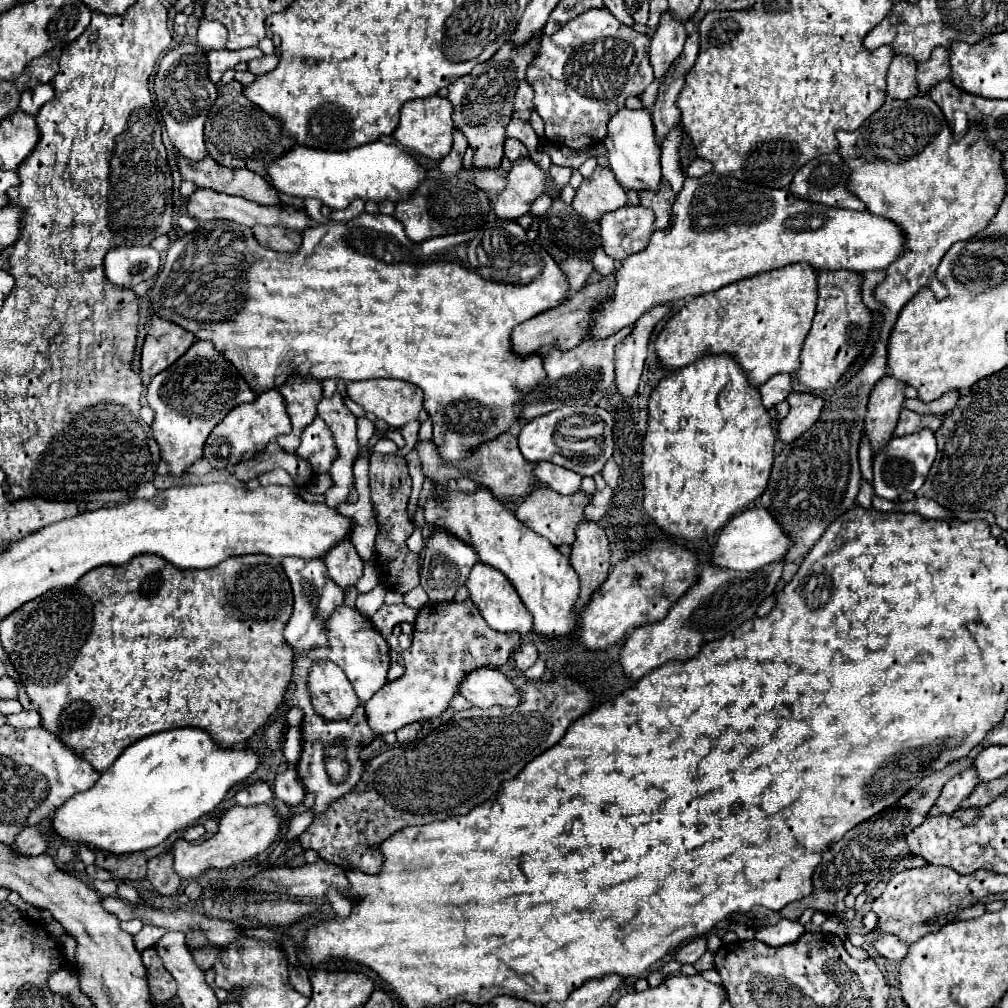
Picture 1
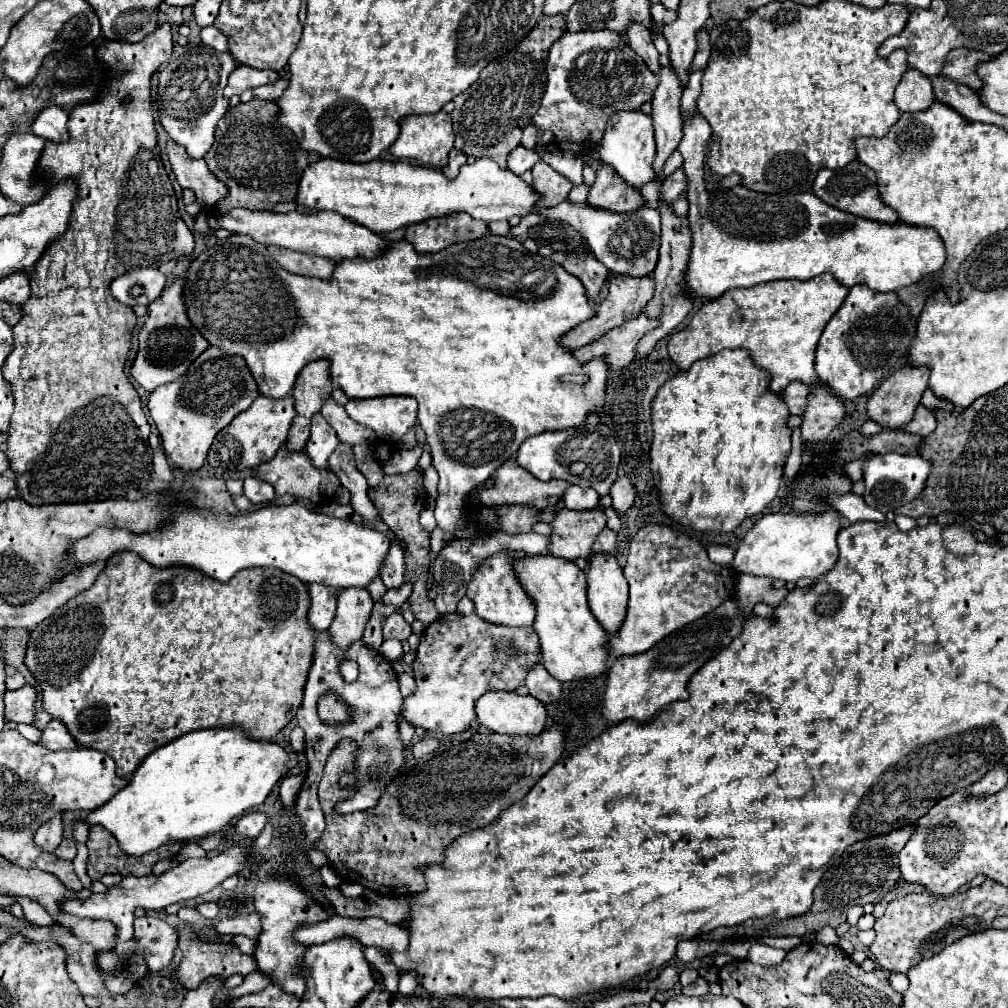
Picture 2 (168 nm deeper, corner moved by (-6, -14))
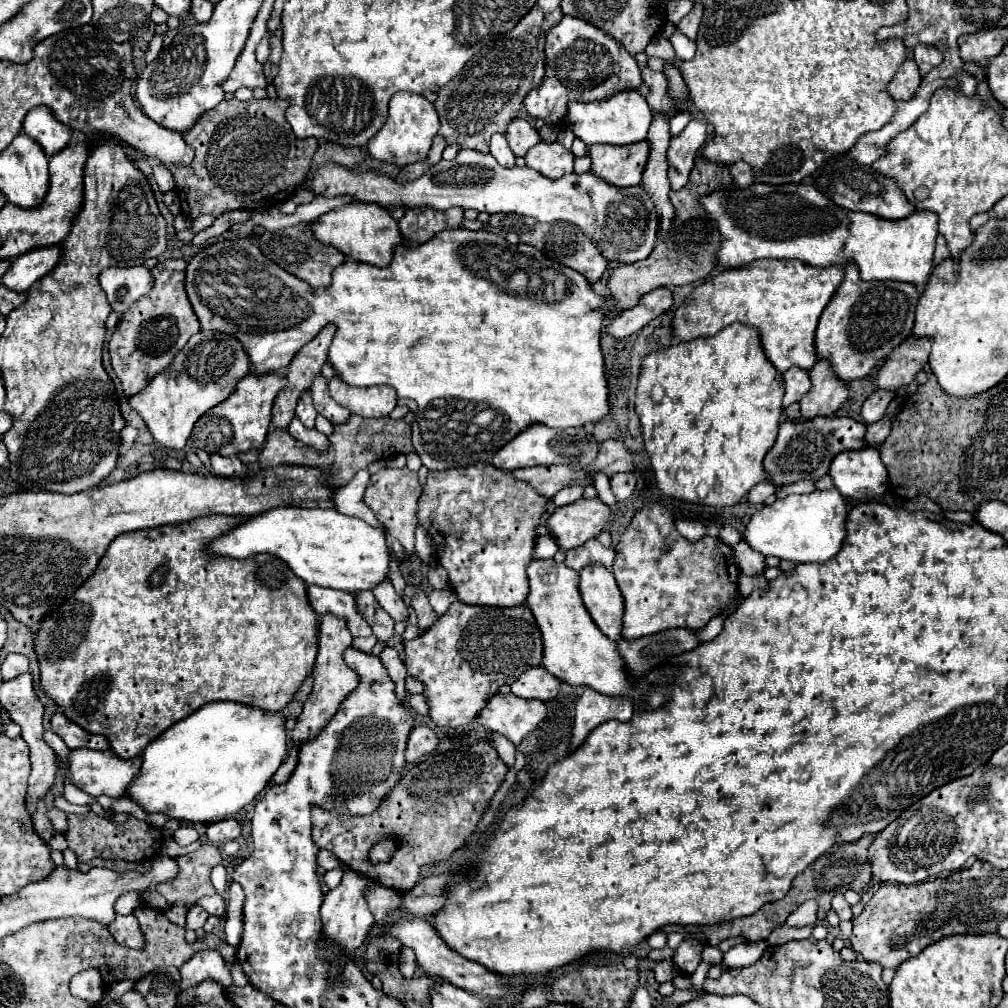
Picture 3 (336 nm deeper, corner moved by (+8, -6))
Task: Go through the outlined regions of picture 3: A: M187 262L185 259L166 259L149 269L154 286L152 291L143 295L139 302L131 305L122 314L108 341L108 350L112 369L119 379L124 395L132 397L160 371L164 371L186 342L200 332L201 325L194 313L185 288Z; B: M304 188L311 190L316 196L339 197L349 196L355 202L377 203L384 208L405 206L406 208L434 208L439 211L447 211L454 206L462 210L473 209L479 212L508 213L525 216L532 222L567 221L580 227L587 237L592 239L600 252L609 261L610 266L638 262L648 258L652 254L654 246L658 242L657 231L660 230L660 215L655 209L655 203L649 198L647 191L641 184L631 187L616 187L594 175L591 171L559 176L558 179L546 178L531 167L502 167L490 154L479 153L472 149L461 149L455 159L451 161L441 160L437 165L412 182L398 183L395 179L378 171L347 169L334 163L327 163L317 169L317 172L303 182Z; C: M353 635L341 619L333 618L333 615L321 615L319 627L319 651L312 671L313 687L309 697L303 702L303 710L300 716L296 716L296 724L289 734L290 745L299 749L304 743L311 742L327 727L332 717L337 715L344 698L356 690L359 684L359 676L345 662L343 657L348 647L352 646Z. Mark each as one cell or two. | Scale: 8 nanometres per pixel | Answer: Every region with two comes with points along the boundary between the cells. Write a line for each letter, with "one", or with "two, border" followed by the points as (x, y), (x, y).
A: one
B: one
C: one

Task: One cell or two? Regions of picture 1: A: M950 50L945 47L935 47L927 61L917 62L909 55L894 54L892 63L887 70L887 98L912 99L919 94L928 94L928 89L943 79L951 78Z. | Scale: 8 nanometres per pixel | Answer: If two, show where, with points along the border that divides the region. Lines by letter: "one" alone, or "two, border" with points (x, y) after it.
A: two, border (917, 62), (915, 76), (918, 90), (921, 93)

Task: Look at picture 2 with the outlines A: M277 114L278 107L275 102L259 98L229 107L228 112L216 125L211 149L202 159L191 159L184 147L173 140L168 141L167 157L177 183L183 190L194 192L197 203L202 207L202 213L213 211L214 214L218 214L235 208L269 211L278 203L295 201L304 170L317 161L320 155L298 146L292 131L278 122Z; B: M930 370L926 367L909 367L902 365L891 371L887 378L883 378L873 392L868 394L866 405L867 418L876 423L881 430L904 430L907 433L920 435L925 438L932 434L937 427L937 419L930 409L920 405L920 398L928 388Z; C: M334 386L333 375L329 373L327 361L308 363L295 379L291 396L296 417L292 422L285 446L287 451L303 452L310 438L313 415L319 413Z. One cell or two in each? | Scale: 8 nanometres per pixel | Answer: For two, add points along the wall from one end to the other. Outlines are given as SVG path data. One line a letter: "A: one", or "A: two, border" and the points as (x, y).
A: two, border (204, 158), (203, 160), (209, 170), (228, 190), (211, 210)
B: two, border (919, 404), (914, 410), (911, 420), (903, 429)
C: one

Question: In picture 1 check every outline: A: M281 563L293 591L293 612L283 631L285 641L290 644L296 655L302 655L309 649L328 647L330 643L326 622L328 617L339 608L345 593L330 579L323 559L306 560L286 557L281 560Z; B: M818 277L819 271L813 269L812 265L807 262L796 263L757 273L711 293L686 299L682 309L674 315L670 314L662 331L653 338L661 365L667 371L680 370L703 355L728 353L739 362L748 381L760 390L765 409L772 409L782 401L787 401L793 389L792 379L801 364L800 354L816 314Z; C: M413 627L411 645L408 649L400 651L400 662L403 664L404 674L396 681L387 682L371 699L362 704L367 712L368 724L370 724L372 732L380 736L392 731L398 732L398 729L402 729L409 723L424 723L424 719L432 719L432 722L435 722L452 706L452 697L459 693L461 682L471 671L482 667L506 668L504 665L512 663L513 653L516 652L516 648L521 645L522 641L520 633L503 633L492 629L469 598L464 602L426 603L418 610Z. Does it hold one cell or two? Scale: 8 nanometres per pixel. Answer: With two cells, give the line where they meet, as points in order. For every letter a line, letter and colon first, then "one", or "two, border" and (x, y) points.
A: one
B: two, border (793, 376), (787, 372), (779, 372), (770, 376), (758, 387)
C: one

